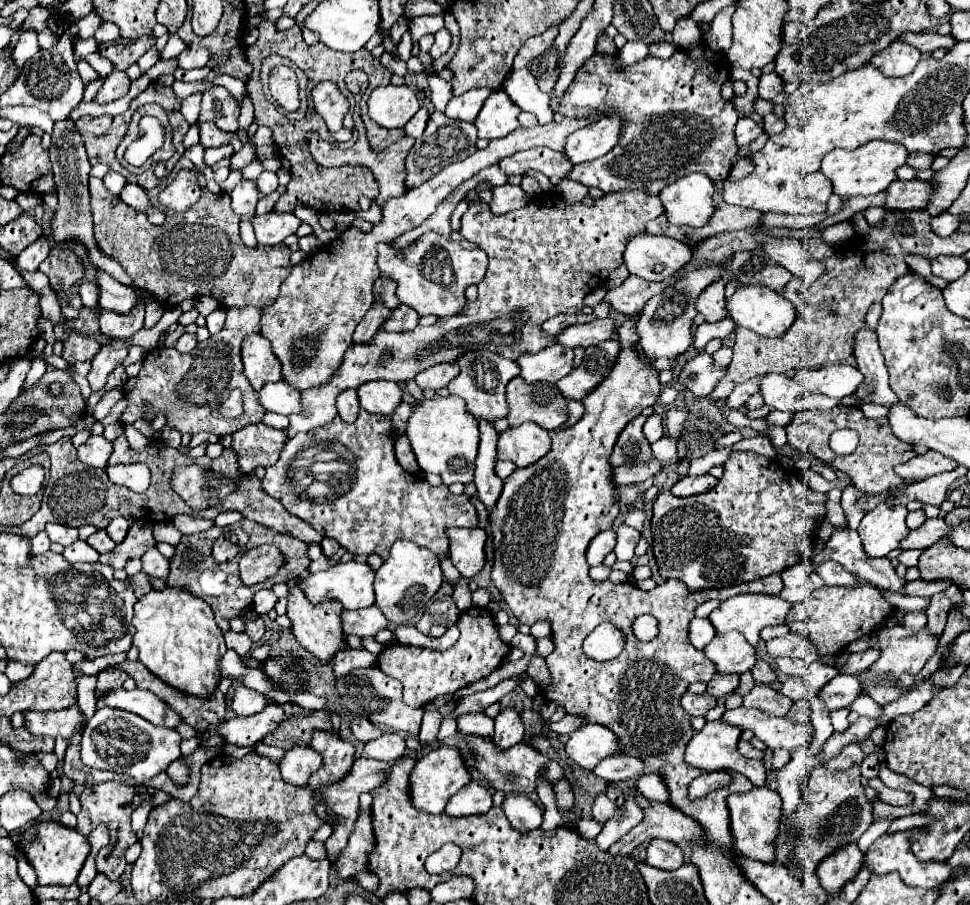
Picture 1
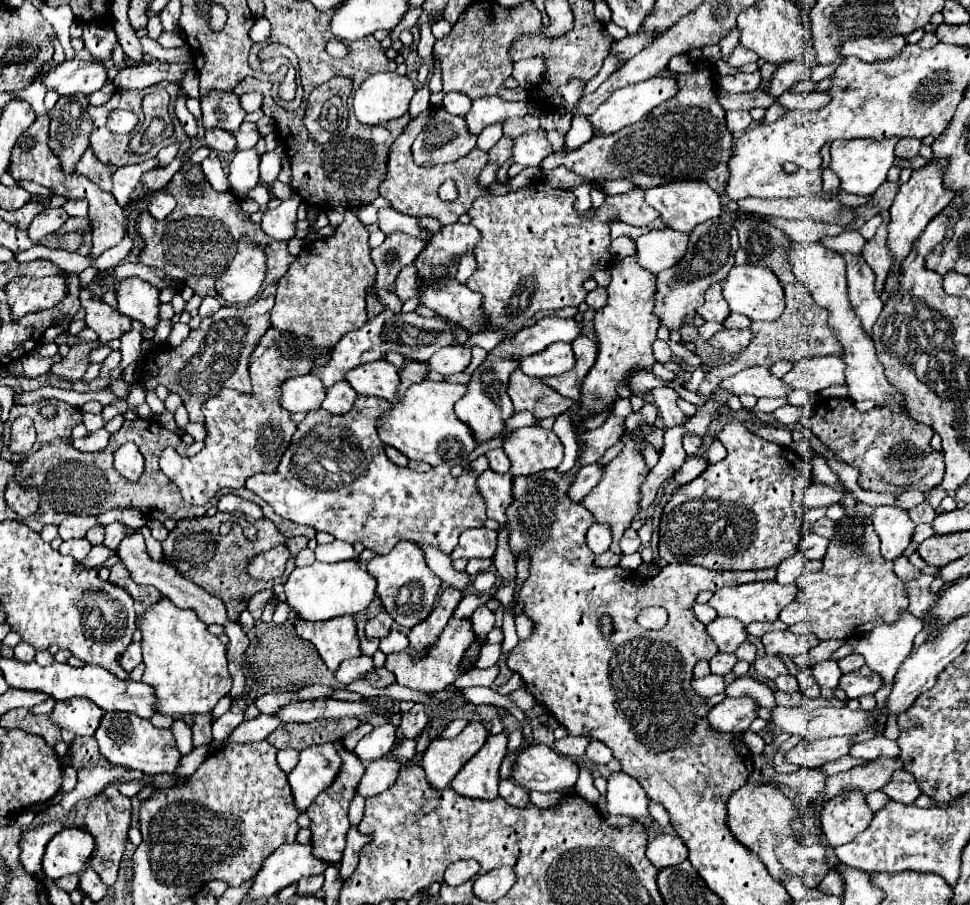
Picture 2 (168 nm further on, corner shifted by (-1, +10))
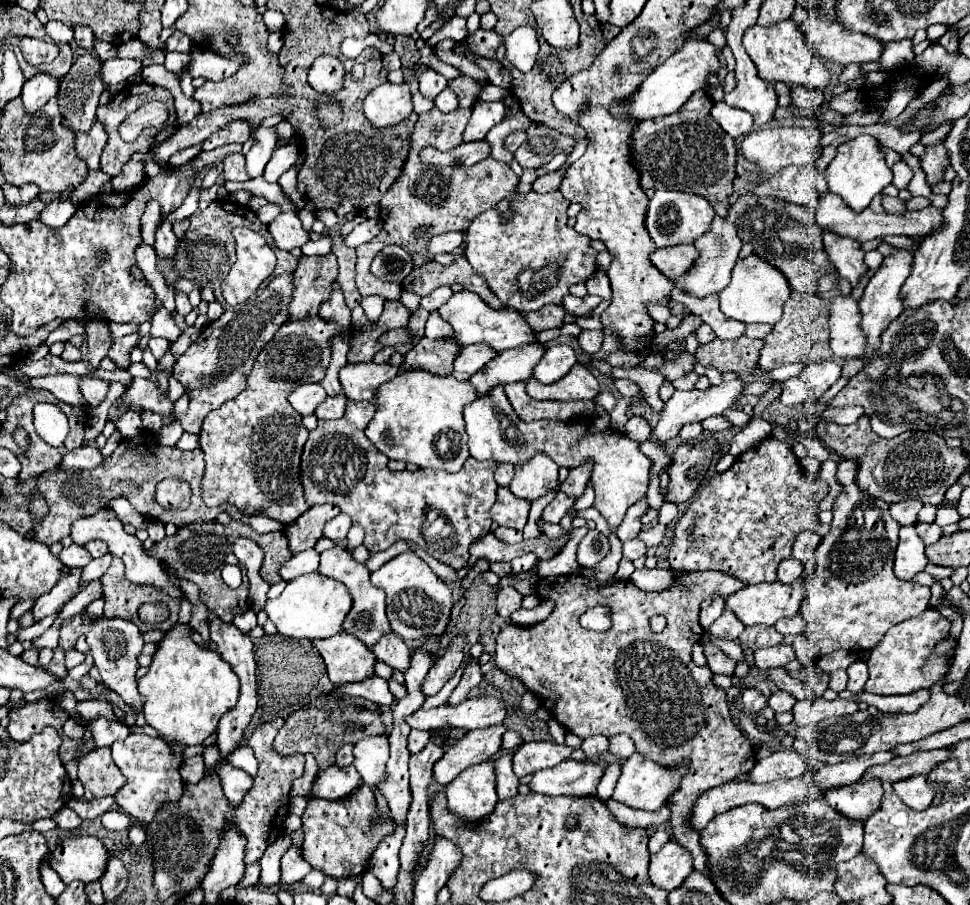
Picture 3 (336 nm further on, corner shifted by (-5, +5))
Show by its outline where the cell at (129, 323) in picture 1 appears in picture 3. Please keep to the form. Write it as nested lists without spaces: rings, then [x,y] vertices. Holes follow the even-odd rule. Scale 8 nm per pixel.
[[[128,334],[120,340],[114,340],[110,352],[108,352],[108,358],[120,368],[120,370],[126,370],[132,362],[130,362],[130,352],[132,348],[138,346],[138,334]]]

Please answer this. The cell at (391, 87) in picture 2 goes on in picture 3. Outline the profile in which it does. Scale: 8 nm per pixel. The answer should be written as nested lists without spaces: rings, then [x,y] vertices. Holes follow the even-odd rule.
[[[384,82],[376,86],[364,102],[366,118],[382,128],[382,126],[396,126],[412,112],[412,94],[406,82],[390,84]]]

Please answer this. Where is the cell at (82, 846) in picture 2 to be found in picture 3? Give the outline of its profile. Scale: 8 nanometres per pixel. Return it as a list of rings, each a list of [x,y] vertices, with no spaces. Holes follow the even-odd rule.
[[[74,836],[66,838],[52,852],[50,866],[58,872],[64,884],[74,880],[64,878],[100,878],[106,870],[108,850],[96,836]]]

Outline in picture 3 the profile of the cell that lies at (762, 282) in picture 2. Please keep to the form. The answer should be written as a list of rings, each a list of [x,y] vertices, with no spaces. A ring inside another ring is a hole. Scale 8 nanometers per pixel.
[[[750,254],[748,258],[740,258],[732,270],[730,284],[718,294],[720,298],[720,310],[726,318],[740,320],[744,324],[752,322],[764,322],[764,324],[776,324],[782,316],[782,306],[790,298],[790,284],[784,274],[780,274],[774,266],[760,260],[756,254]]]

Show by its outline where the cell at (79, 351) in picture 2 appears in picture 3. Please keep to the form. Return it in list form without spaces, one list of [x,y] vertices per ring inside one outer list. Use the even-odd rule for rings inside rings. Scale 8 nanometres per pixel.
[[[90,322],[84,326],[86,330],[86,344],[88,344],[88,362],[92,366],[98,366],[102,358],[106,358],[110,346],[114,344],[114,338],[110,334],[108,324],[96,324]]]

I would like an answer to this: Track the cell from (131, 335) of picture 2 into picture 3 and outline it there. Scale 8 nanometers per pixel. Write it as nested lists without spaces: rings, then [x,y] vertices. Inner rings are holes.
[[[84,377],[79,381],[79,389],[87,404],[94,408],[105,399],[109,383],[102,379]]]

